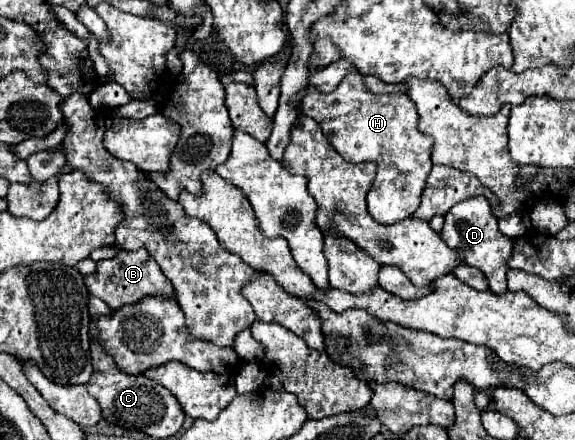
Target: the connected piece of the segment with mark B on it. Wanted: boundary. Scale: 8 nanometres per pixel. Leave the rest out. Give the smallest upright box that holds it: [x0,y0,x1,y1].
[84,249,172,309]

